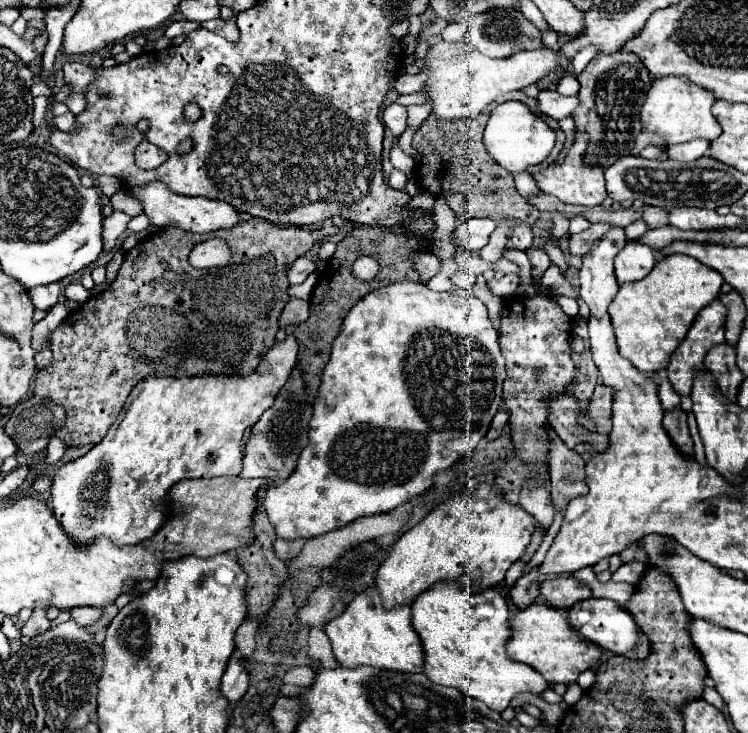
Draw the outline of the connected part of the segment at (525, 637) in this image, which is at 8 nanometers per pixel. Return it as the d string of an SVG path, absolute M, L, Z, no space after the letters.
M532 603L524 609L514 607L510 611L508 627L510 627L512 635L504 645L506 655L514 661L522 661L522 663L530 665L550 685L556 685L556 683L570 685L570 683L574 683L582 671L596 667L596 663L600 659L600 649L596 645L588 645L578 635L574 635L568 619L560 617L546 603Z

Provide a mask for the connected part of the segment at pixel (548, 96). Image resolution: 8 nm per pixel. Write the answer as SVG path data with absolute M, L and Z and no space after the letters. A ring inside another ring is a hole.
M544 89L538 97L538 113L540 115L550 115L554 119L564 119L570 117L570 113L578 107L578 95L574 97L562 97L558 91Z

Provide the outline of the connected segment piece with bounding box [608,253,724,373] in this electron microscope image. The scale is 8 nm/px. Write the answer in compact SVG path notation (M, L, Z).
M682 253L662 257L646 279L624 283L608 307L620 355L644 373L666 369L674 347L684 339L698 311L718 297L722 283L718 271Z

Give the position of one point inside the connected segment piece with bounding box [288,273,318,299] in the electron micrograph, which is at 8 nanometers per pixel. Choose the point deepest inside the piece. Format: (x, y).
(303, 291)

